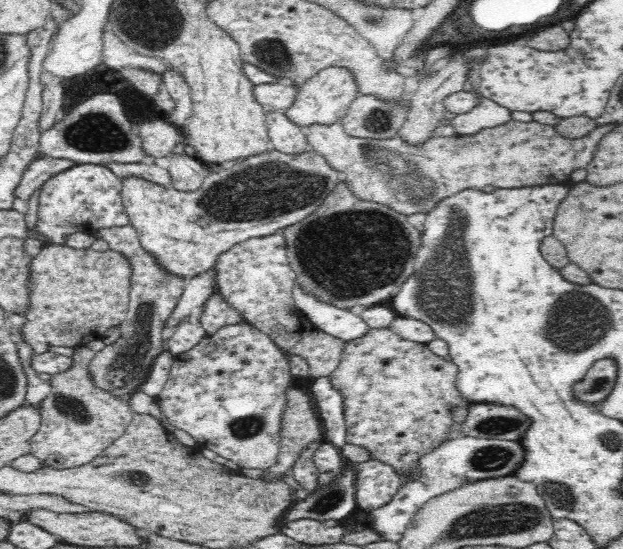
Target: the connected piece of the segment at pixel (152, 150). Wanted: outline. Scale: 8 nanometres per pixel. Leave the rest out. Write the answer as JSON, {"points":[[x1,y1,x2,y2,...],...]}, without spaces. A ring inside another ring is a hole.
{"points":[[164,117,140,123,137,133,141,136,145,154,155,159,156,157,167,157,172,153,175,145,182,141,184,129,179,129,167,117]]}

